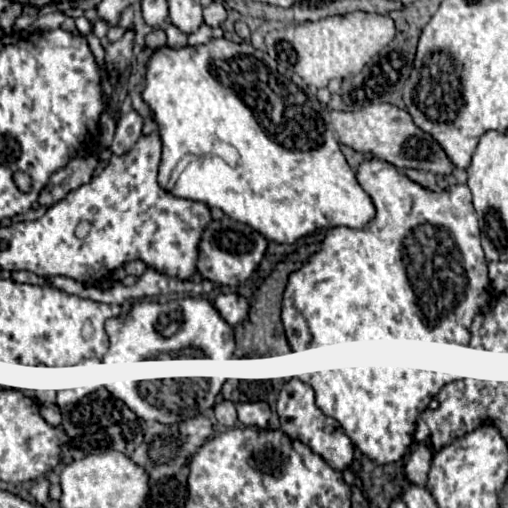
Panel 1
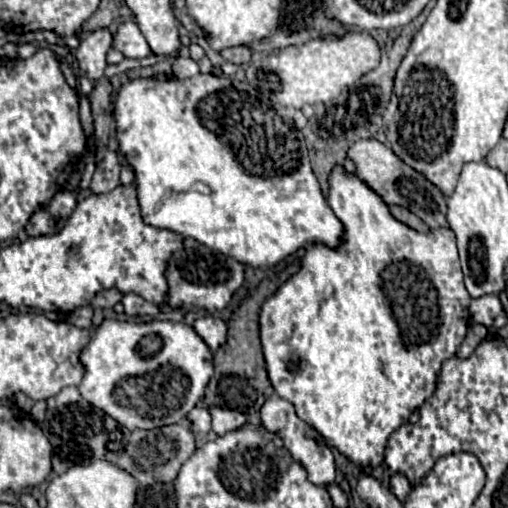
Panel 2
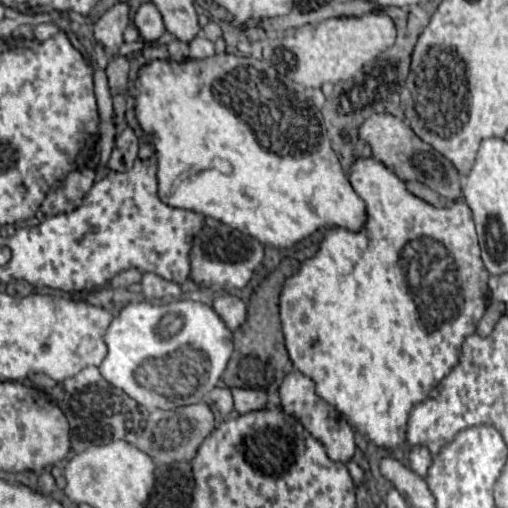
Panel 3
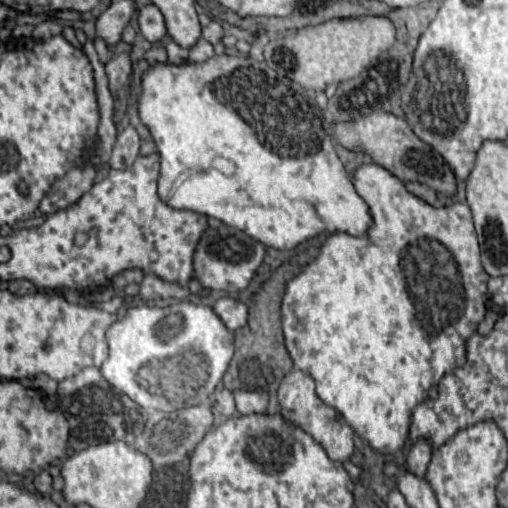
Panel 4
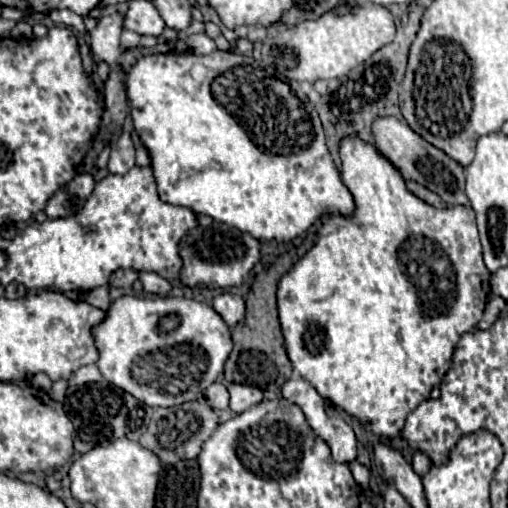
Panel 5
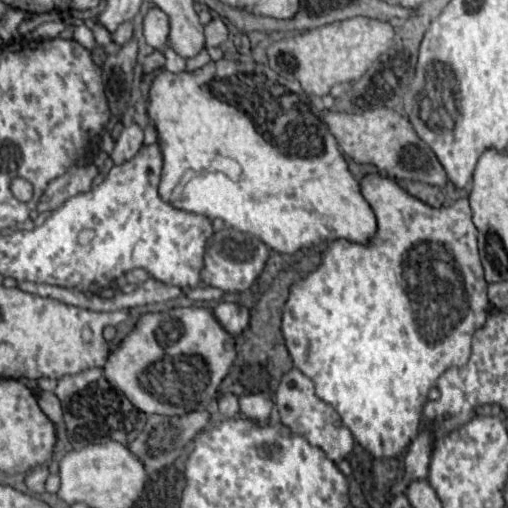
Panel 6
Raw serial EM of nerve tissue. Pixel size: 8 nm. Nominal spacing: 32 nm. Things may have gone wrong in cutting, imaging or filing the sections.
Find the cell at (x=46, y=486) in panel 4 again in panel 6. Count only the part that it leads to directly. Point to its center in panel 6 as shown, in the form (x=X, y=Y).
(x=37, y=482)

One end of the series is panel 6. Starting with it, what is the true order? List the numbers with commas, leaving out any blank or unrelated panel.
6, 1, 4, 3, 2, 5

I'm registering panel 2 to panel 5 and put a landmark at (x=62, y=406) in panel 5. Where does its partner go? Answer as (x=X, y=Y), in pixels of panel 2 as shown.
(x=42, y=426)

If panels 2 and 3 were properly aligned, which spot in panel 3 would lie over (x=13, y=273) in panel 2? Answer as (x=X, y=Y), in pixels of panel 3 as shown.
(x=31, y=253)

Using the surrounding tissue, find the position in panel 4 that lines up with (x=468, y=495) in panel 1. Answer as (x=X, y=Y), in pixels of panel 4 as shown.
(x=468, y=488)

